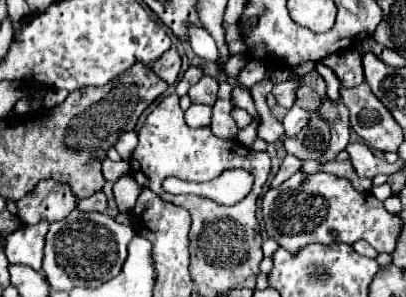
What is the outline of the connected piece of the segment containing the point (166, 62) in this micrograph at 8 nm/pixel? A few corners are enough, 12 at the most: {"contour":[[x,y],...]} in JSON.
{"contour":[[172,46],[152,70],[172,86],[178,80],[180,54]]}

